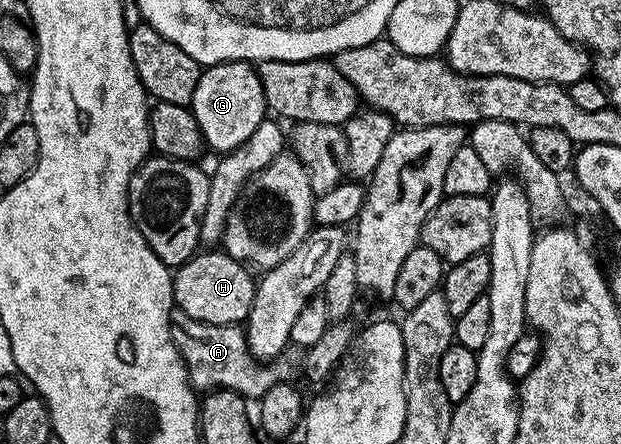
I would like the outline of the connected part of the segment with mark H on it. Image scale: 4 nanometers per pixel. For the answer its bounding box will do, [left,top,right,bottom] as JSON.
[172,250,257,325]

